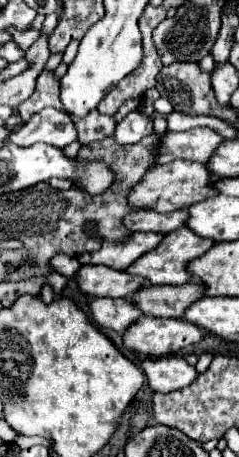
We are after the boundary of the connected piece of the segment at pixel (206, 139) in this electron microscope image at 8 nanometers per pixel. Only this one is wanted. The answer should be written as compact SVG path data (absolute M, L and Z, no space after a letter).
M196 127L184 133L166 131L156 147L156 163L162 165L174 159L208 163L218 143L222 143L222 137L208 127Z

